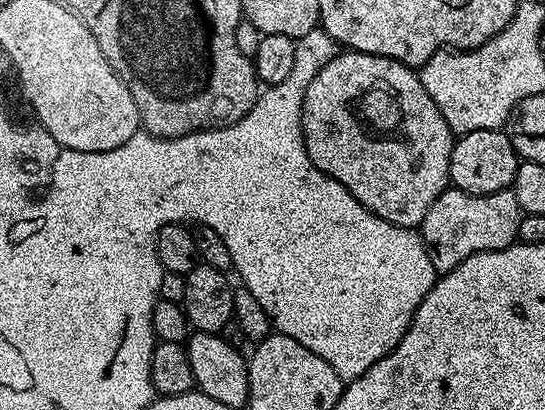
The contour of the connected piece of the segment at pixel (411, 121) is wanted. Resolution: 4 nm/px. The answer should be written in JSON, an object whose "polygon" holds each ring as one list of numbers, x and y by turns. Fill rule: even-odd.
{"polygon":[[344,50,335,55,305,93,303,102,305,149,317,169,333,181,345,185,365,209,398,227,418,228,429,205,449,186,449,161,453,146,451,126,425,93,418,74,412,68,384,55]]}

